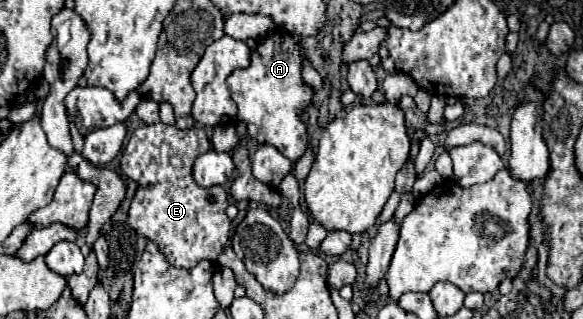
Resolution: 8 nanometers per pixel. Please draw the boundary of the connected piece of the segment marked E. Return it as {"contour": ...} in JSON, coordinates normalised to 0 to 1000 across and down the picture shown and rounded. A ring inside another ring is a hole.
{"contour":[[[249,392],[242,404],[232,404],[225,423],[211,486],[208,486],[208,536],[214,555],[235,567],[235,599],[228,611],[221,668],[218,668],[218,705],[235,724],[235,737],[249,743],[252,755],[262,755],[273,787],[286,806],[286,818],[300,837],[334,837],[341,818],[372,818],[376,793],[383,787],[389,749],[393,749],[393,680],[386,674],[389,636],[389,599],[379,586],[348,592],[341,586],[331,555],[331,505],[355,480],[362,467],[362,448],[355,436],[355,417],[348,398],[328,398],[328,404],[307,404],[304,392]]]}

